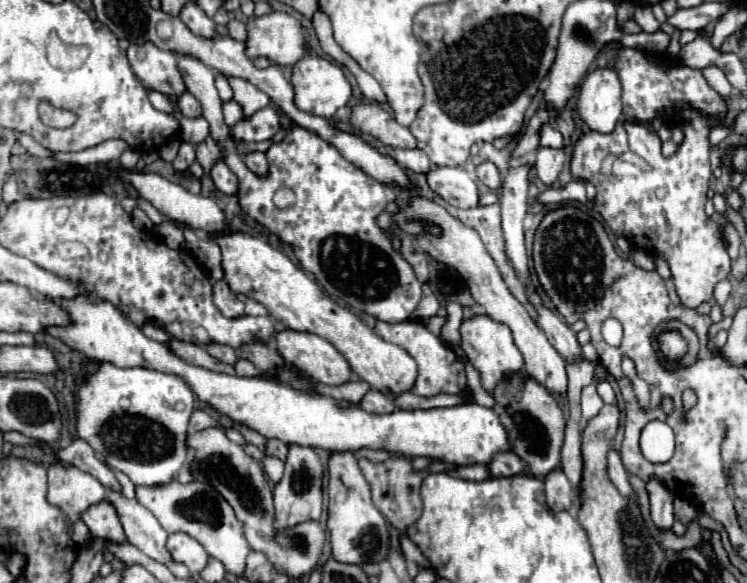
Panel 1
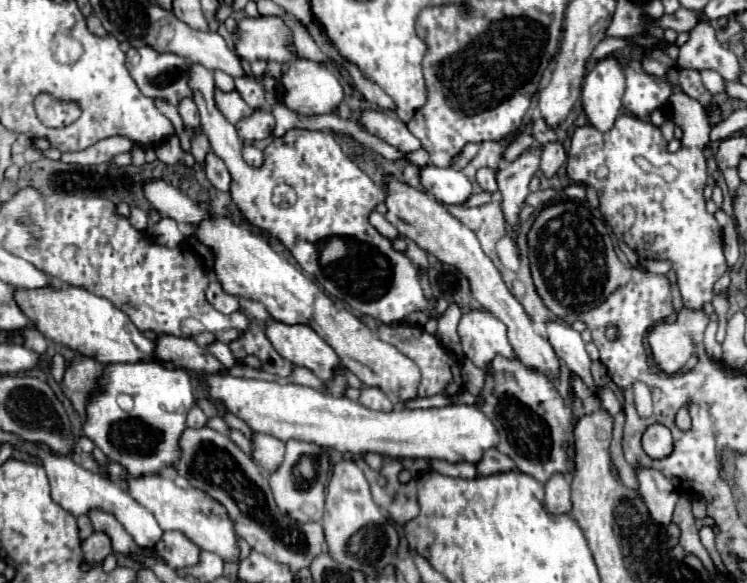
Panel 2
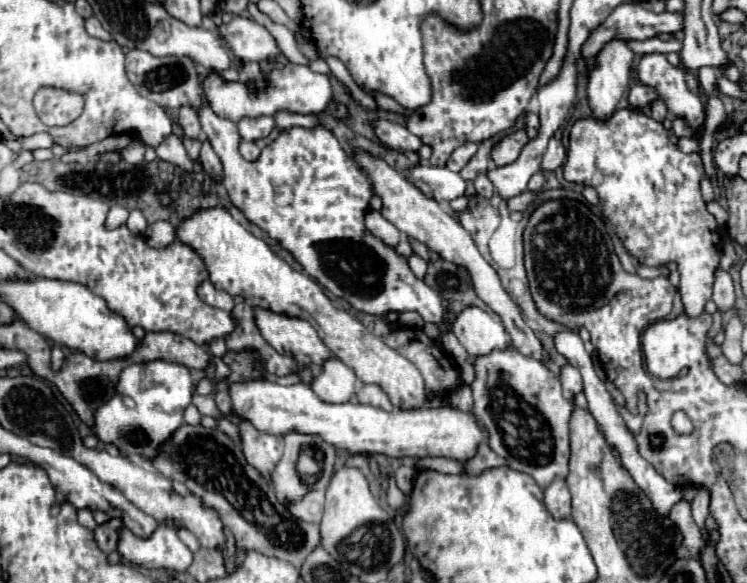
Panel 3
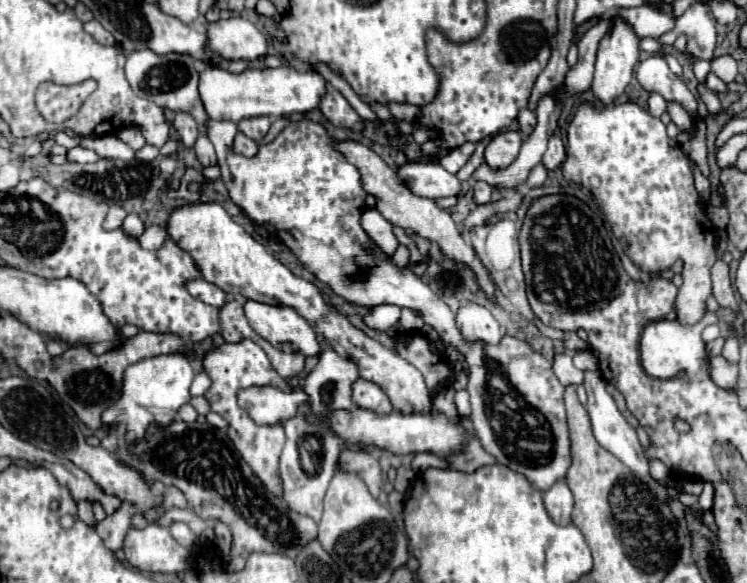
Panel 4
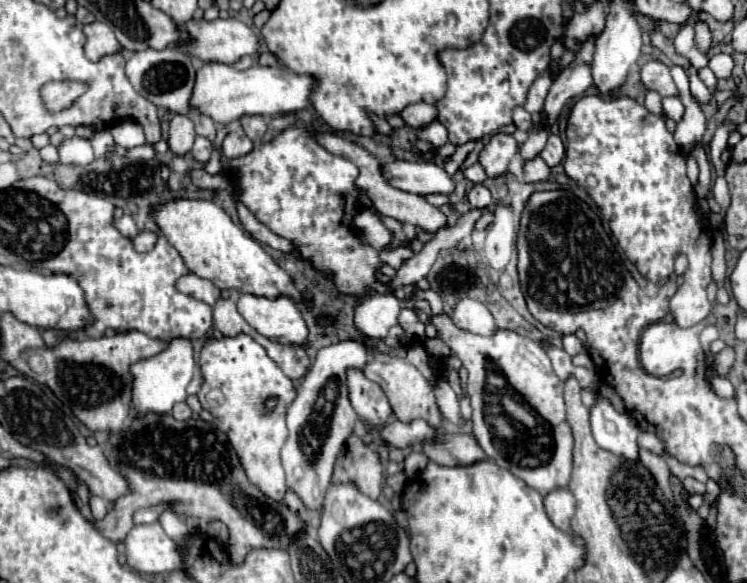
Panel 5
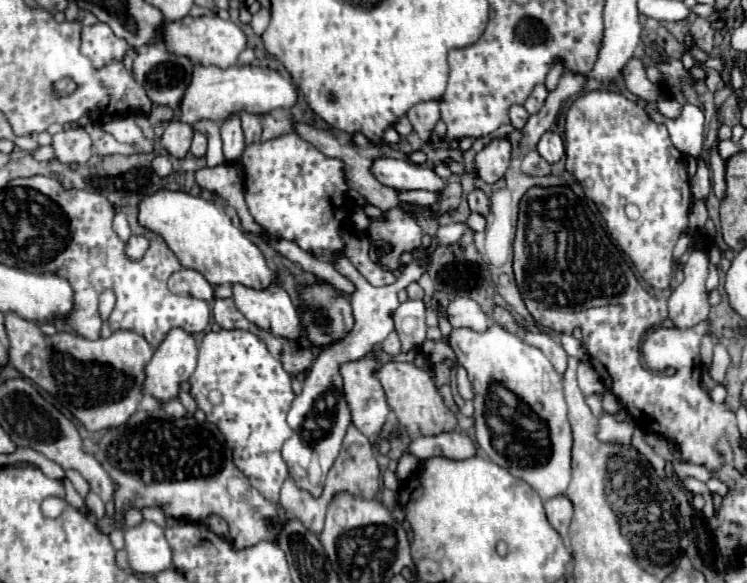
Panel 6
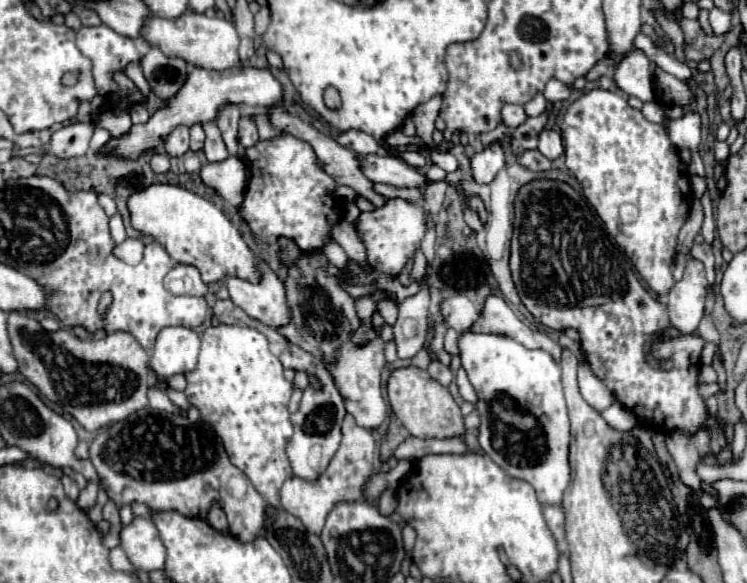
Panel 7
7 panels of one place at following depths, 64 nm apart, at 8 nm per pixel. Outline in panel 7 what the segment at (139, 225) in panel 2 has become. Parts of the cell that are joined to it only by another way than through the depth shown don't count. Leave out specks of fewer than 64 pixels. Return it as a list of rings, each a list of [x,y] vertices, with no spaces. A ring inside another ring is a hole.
[[[116,214],[116,216],[110,218],[110,236],[112,236],[112,240],[116,244],[120,244],[120,242],[126,240],[126,232],[124,232],[124,224],[122,224],[120,214]]]

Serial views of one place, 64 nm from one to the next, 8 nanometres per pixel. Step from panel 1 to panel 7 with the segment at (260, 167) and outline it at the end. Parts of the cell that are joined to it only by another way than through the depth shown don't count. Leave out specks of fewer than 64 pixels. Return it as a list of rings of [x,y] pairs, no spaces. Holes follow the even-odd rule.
[[[224,108],[224,112],[220,112],[220,116],[216,116],[216,126],[220,128],[220,132],[224,136],[224,142],[228,146],[228,152],[232,156],[238,156],[242,152],[240,144],[236,140],[236,136],[238,136],[238,120],[240,120],[238,108]]]

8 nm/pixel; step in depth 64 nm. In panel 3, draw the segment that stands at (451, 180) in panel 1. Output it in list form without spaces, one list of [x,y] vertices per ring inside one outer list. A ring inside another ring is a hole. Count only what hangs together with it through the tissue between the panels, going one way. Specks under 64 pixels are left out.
[[[422,162],[408,170],[408,178],[424,196],[436,200],[436,202],[448,202],[458,196],[464,196],[466,182],[460,178],[460,174],[450,172],[444,166],[432,166],[428,162]]]

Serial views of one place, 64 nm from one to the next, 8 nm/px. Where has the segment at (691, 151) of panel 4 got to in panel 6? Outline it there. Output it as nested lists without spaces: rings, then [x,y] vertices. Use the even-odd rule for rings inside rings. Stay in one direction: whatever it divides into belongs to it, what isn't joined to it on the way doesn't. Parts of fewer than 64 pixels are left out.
[[[704,160],[698,162],[698,172],[694,174],[694,178],[690,178],[690,190],[692,190],[694,198],[706,198],[710,194],[710,190],[712,190],[710,172],[708,172]]]

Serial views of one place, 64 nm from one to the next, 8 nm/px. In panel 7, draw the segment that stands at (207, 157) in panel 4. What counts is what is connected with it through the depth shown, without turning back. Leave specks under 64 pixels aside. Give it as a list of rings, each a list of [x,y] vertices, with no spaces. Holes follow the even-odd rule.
[[[194,124],[190,128],[190,148],[192,150],[202,150],[204,146],[204,130],[202,130],[202,124]]]

